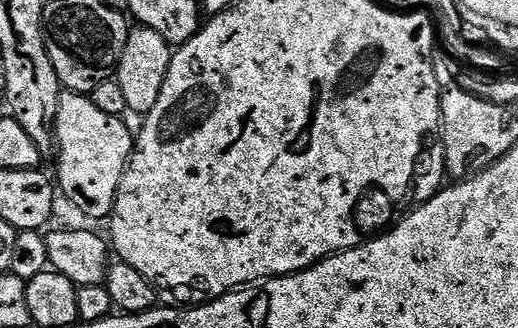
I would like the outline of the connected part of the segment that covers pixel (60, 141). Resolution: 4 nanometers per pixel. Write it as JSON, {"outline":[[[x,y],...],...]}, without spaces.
{"outline":[[[65,91],[60,98],[60,105],[56,111],[56,122],[54,125],[54,140],[58,145],[58,152],[60,148],[60,180],[58,179],[58,188],[61,193],[63,193],[66,198],[70,198],[73,209],[77,213],[80,212],[84,216],[89,216],[92,220],[104,220],[107,221],[112,214],[112,207],[116,205],[116,195],[118,194],[118,186],[122,182],[124,177],[124,172],[128,168],[128,162],[132,158],[132,150],[134,147],[134,132],[124,125],[125,121],[118,116],[111,116],[110,114],[102,114],[102,110],[98,110],[98,106],[94,106],[94,102],[87,95],[78,92]]]}

